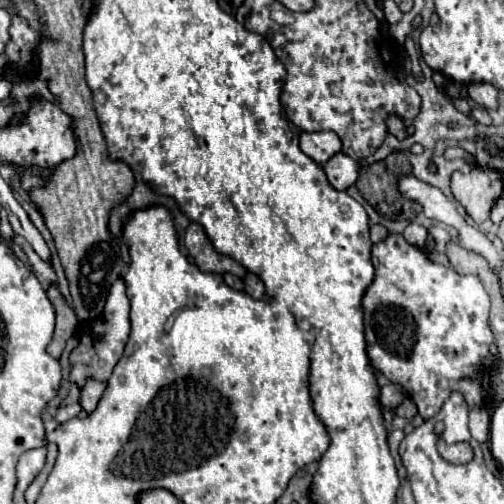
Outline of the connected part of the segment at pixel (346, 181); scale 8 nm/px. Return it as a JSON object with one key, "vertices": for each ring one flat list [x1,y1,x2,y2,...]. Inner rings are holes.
{"vertices":[[344,153,334,155,322,169,324,169,330,185,338,191,346,191,350,185,354,185,356,177,358,177,358,163]]}

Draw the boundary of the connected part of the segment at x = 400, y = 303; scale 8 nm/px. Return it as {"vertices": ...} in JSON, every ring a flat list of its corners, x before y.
{"vertices":[[392,233,372,245,372,265,376,275,362,297,362,309,366,355,374,371,404,387,410,399,418,405,422,419,434,417,452,391,462,391,468,407,484,405,488,401,488,369,498,363,498,357,488,357,488,347,494,341,494,335,488,325,490,297,480,279,474,275,458,275,452,267,432,263,418,247,406,243,406,239,398,233]]}

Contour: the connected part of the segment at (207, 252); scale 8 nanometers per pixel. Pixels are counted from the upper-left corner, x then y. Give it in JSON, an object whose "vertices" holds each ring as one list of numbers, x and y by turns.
{"vertices":[[192,221,188,227,186,227,186,233,184,233,184,247,188,249,190,257,194,259,194,263,200,267,200,271,204,273,224,273,224,271,230,271,234,275,238,275,240,279,246,275,246,269,234,261,232,257,228,255,222,255,218,253,210,239,206,237,204,233,204,227,198,225,196,221]]}

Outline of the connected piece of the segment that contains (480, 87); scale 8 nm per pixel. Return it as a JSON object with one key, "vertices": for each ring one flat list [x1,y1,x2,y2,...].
{"vertices":[[472,83,472,85,468,85,468,97,484,109,494,109,498,91,490,83]]}

